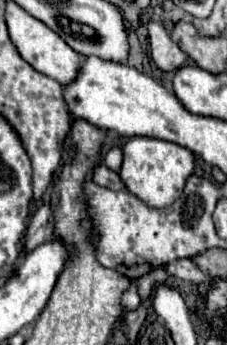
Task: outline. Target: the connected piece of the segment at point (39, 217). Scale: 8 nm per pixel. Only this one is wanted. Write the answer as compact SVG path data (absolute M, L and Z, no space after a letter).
M42 203L30 217L26 231L24 231L24 239L22 239L22 257L28 255L32 249L36 249L38 245L50 241L54 237L54 217L50 211L48 203Z

